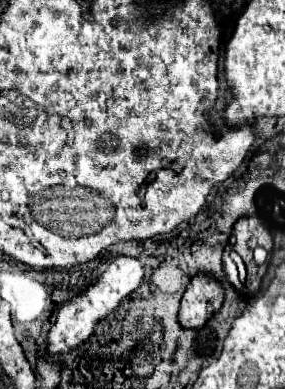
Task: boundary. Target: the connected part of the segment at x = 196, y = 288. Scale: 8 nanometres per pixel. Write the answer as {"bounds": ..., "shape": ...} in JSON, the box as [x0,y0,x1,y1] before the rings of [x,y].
{"bounds":[179,273,223,331],"shape":[[[199,273],[191,279],[179,307],[179,323],[185,329],[199,331],[223,305],[223,287],[211,279]]]}

